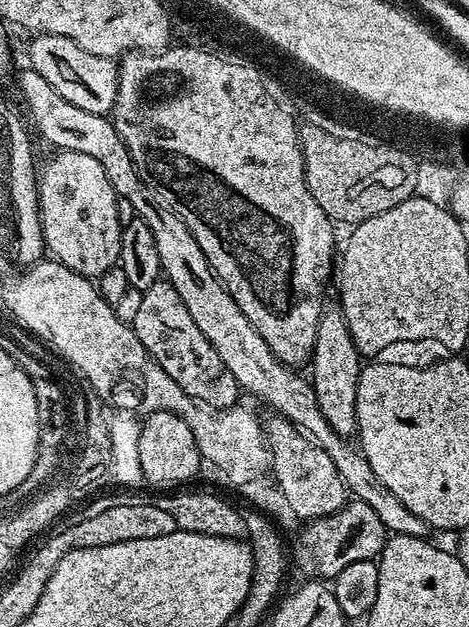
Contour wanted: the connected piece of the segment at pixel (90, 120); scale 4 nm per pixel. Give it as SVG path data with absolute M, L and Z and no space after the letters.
M29 66L23 68L23 72L18 76L18 92L26 99L27 113L25 112L25 115L28 120L28 115L30 115L31 121L29 120L29 123L32 128L32 123L34 123L35 128L33 128L33 131L35 133L38 131L51 144L51 149L88 154L88 158L96 158L96 162L100 162L100 166L104 166L104 170L108 174L108 182L112 182L115 194L125 203L127 200L134 207L133 215L139 220L144 220L145 224L152 230L153 238L156 241L156 252L160 257L165 279L175 287L176 292L183 299L184 306L187 307L188 314L192 317L192 322L195 322L200 332L208 338L213 349L216 350L216 354L220 354L220 362L224 362L224 366L228 366L228 370L232 370L232 378L236 378L239 389L243 393L251 392L256 399L263 400L270 407L269 411L271 413L288 418L301 432L306 433L315 444L319 444L328 454L328 458L332 458L336 470L340 470L340 478L346 484L347 493L355 500L368 502L368 506L372 506L372 510L376 510L380 522L384 522L387 533L395 536L429 537L432 529L429 524L424 522L424 518L416 518L416 514L412 514L412 510L408 510L408 506L404 506L404 502L400 502L400 498L396 498L396 494L392 494L392 490L388 490L388 486L384 486L384 482L380 482L380 478L376 478L376 474L372 474L372 466L368 466L368 462L361 451L347 437L336 434L336 430L332 430L332 426L328 426L328 418L324 418L324 414L320 414L320 406L316 402L313 383L307 377L305 380L298 373L301 371L295 370L291 365L281 364L276 358L276 354L272 354L272 350L268 350L268 344L264 341L264 338L257 333L256 328L252 326L252 322L248 321L244 312L240 310L240 306L237 306L235 300L228 294L214 271L211 270L209 262L204 258L204 252L197 245L196 238L193 238L188 226L184 225L183 220L172 209L158 202L154 197L154 192L146 187L124 146L124 142L120 138L120 134L114 129L113 119L100 114L92 114L88 110L80 110L80 106L72 106L72 102L68 102L68 98L60 98L60 94L56 94L56 90L52 90L52 85L46 79L40 78L40 74L36 74L34 68Z

